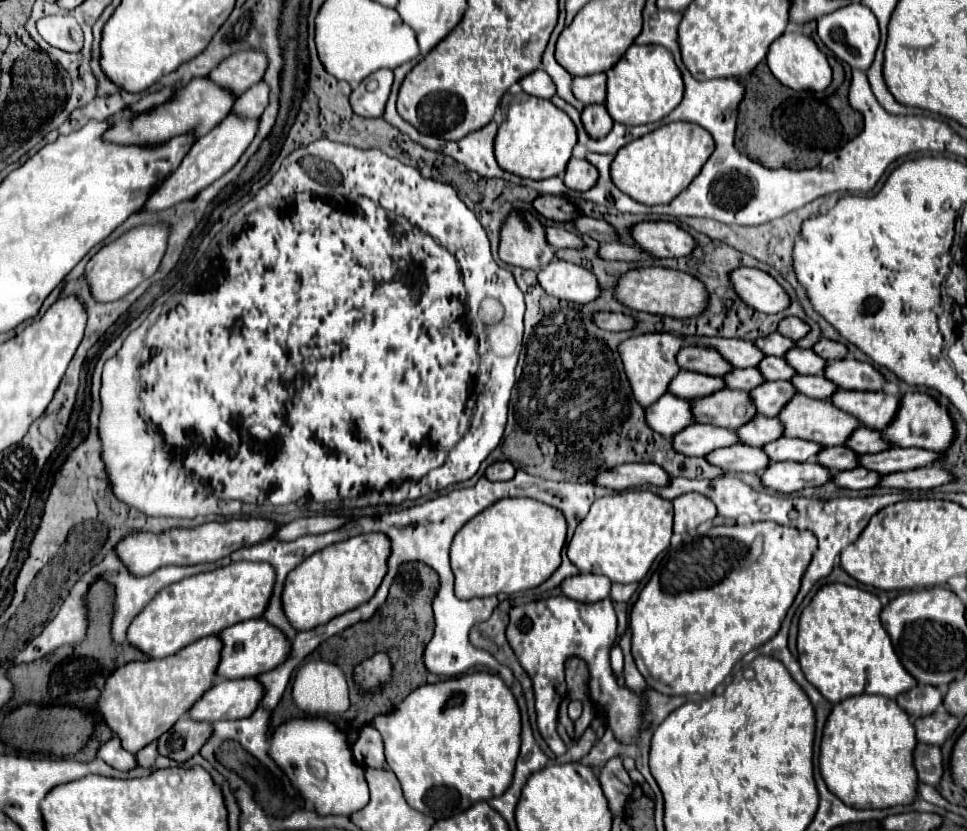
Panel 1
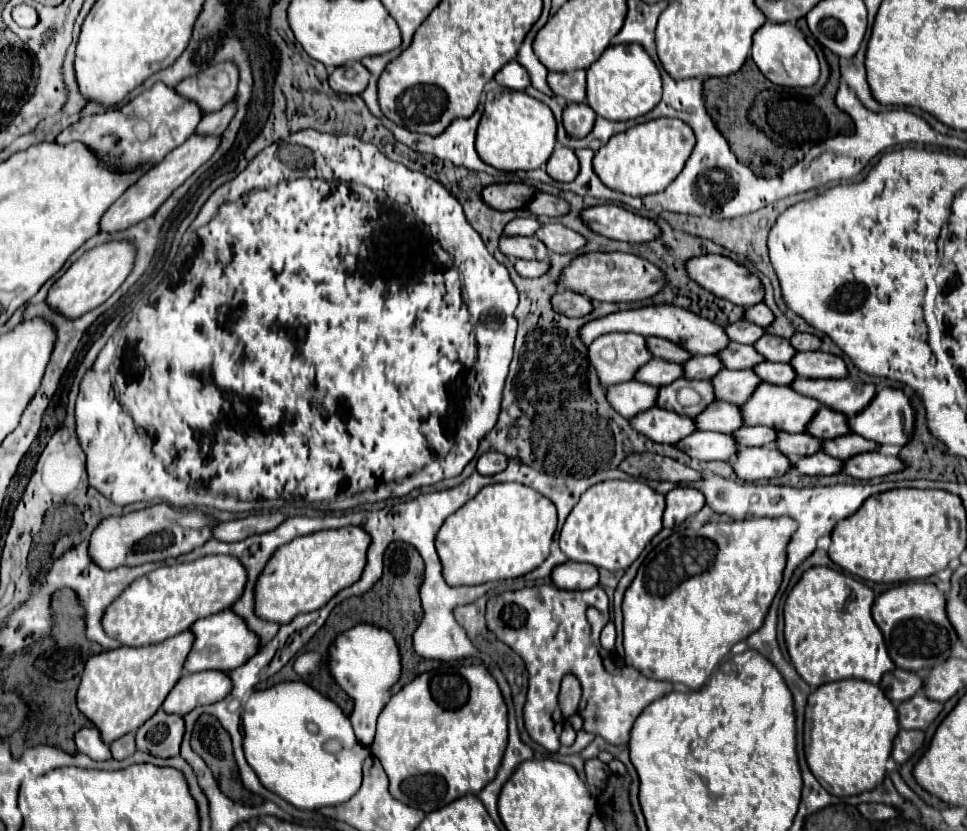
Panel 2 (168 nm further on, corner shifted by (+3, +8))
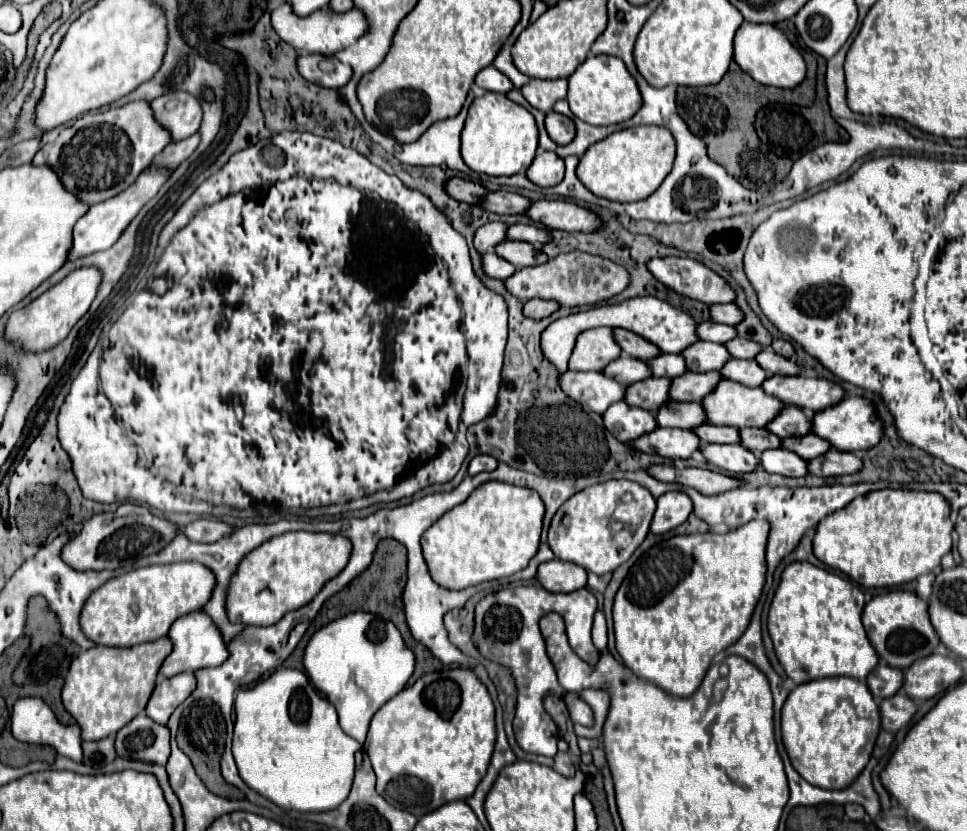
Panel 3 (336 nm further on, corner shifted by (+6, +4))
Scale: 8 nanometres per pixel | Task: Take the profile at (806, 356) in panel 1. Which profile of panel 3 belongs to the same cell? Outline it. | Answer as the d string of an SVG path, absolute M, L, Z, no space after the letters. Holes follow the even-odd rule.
M736 337L736 341L728 341L726 347L736 359L754 359L762 351L760 343L750 339L740 339L740 337Z

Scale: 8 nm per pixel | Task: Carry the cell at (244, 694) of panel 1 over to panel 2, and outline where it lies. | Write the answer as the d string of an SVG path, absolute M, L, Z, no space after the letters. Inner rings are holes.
M183 673L183 677L175 683L175 689L171 689L167 699L163 701L163 711L185 715L197 705L221 701L227 693L231 693L231 679L225 673Z

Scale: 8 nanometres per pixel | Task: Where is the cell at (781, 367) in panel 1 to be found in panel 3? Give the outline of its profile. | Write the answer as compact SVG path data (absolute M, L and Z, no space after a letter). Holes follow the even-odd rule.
M698 341L696 345L692 345L692 349L682 353L688 359L688 369L690 371L718 371L722 369L730 359L730 351L724 345L716 345L716 343L708 343L708 341Z

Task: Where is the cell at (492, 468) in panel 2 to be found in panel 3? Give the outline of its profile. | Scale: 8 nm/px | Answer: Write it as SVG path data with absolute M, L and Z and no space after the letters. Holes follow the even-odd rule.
M476 455L472 461L470 461L470 467L468 467L468 473L470 475L478 475L482 471L494 471L498 467L498 461L492 457L492 455Z

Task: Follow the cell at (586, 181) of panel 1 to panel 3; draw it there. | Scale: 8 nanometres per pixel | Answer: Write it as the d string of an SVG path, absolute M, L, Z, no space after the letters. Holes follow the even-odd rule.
M540 151L536 161L532 161L530 169L526 171L528 179L540 187L554 187L564 179L564 159L560 159L552 151Z

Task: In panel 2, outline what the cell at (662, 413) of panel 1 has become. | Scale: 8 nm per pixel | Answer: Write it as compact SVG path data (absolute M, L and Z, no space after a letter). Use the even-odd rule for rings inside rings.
M625 381L625 385L607 385L605 393L613 409L625 419L631 419L639 411L653 407L657 399L657 389L639 381Z

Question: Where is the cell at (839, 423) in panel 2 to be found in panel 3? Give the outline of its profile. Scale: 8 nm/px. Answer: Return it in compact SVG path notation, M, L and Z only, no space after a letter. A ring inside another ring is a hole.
M788 405L788 409L784 409L784 413L780 413L780 417L776 417L776 421L772 421L772 429L768 429L768 431L776 433L782 439L810 435L812 433L812 419L806 417L800 407Z

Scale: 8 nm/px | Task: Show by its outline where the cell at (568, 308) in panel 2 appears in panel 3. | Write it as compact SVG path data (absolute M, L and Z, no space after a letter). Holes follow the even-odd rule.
M528 299L524 305L524 315L532 317L532 319L544 319L544 317L550 317L552 313L556 313L558 309L560 309L560 305L556 305L556 301Z

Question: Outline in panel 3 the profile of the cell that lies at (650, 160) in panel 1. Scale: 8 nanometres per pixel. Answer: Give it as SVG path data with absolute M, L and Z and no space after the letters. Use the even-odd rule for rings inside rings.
M638 125L608 135L604 141L592 145L578 163L578 179L598 197L630 203L650 197L672 171L676 157L674 135L660 125Z

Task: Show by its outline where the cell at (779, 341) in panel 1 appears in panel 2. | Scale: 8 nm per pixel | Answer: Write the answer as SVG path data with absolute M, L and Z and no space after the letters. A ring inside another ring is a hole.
M735 321L735 323L731 323L731 325L725 327L725 333L727 333L727 337L731 337L731 341L753 345L765 331L763 331L763 327L759 327L755 323Z

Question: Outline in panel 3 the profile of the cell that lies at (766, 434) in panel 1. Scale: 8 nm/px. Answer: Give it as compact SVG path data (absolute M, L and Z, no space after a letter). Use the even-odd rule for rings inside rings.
M678 403L664 405L656 413L656 419L660 421L660 427L678 427L678 429L696 429L704 423L708 423L706 411L702 403Z

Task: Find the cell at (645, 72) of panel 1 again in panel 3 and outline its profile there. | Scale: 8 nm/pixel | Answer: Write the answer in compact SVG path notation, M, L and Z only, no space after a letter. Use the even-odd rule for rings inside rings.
M590 55L572 77L568 77L568 103L572 113L590 125L612 125L630 119L642 107L636 79L620 57Z

